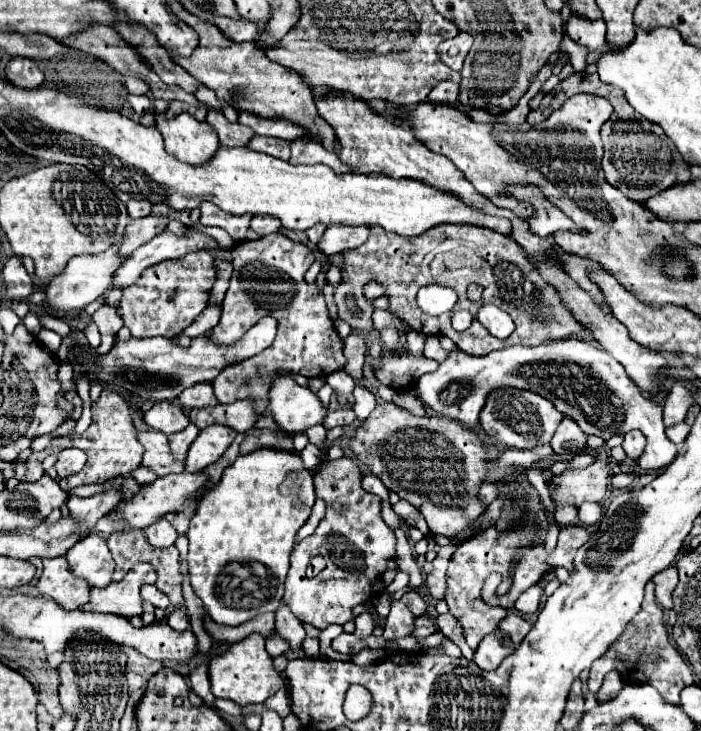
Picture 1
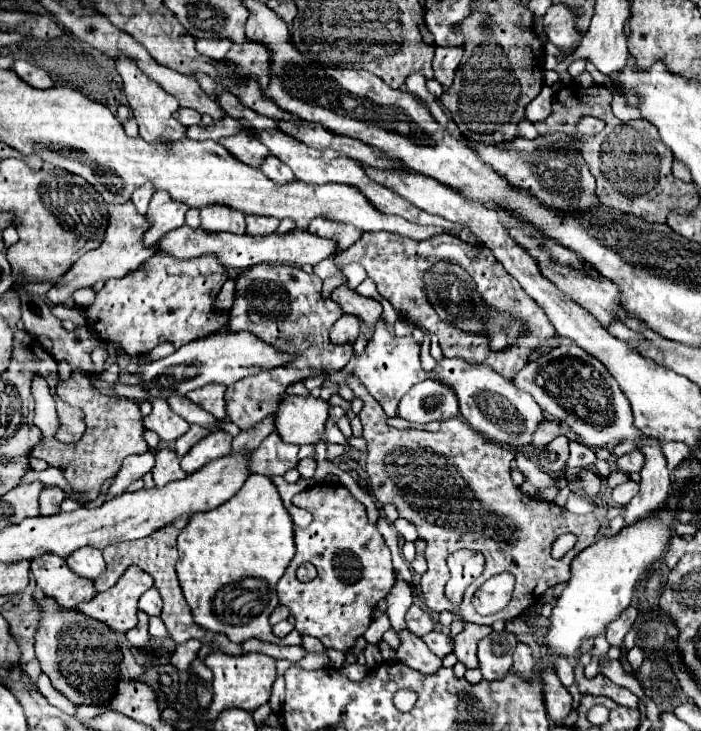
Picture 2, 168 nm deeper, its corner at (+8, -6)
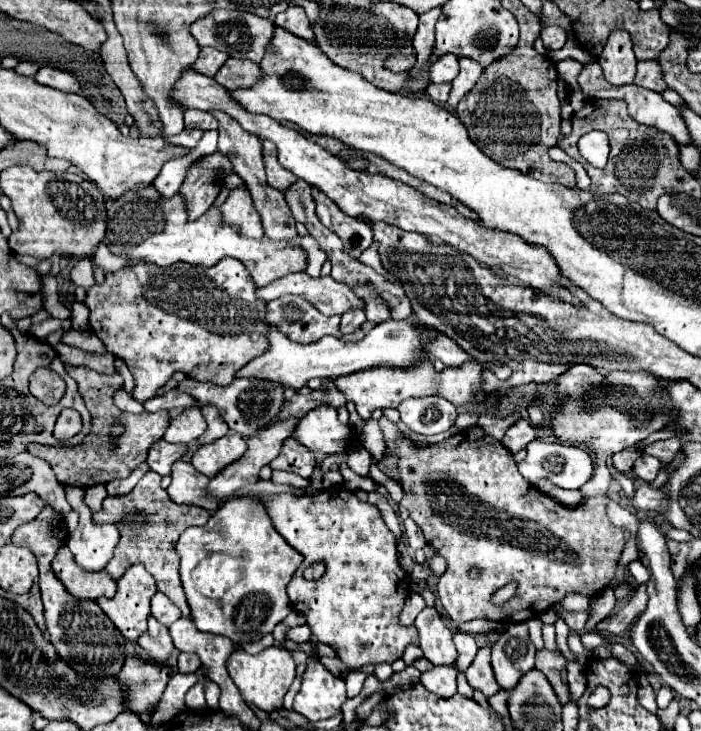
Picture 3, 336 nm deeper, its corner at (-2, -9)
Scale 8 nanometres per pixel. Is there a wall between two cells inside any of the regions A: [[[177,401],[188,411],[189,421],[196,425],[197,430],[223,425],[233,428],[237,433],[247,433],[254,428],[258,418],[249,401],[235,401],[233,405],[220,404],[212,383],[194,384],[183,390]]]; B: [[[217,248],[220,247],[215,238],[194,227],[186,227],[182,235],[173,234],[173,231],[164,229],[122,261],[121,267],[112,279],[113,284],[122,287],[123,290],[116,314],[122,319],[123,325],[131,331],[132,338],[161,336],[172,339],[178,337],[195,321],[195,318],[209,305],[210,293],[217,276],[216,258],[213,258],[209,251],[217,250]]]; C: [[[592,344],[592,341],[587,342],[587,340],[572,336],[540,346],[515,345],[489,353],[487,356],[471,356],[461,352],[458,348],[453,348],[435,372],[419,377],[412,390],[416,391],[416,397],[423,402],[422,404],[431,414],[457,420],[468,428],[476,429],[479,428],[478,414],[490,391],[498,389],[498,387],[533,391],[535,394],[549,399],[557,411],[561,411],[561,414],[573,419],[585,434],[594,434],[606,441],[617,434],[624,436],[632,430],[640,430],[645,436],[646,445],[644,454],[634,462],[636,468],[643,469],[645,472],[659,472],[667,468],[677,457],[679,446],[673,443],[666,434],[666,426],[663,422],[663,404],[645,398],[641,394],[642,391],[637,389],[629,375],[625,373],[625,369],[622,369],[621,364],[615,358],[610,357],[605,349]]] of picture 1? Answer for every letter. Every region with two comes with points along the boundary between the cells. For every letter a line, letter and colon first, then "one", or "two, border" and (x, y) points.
A: two, border (219, 403), (204, 407), (190, 407), (187, 410)
B: two, border (208, 253), (198, 250), (179, 258), (165, 259), (150, 265), (132, 283), (122, 287)
C: one

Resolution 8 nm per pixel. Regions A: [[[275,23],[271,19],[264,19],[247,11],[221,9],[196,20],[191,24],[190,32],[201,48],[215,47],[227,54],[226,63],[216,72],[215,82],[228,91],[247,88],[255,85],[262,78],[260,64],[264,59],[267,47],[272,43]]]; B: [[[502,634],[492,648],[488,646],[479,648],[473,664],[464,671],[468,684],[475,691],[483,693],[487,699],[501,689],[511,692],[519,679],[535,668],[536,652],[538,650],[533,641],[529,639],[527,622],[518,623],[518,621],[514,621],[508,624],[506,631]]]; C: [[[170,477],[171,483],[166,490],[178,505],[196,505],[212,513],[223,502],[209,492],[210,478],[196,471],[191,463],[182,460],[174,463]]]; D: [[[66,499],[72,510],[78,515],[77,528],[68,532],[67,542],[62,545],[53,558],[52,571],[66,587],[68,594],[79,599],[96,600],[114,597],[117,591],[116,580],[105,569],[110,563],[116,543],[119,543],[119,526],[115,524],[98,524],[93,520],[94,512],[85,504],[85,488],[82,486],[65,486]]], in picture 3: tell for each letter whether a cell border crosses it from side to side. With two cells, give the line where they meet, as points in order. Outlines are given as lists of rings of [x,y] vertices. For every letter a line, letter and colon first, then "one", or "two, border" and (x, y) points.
A: two, border (228, 58), (248, 59), (259, 64)
B: two, border (490, 648), (490, 665), (496, 682), (502, 688)
C: one
D: two, border (66, 544), (72, 558), (84, 569), (104, 569)

